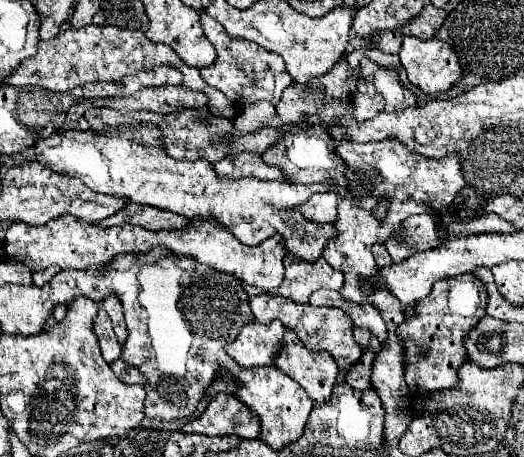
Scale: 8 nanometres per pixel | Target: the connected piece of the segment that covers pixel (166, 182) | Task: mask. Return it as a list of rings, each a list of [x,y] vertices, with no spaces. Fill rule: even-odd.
[[[146,125],[134,131],[106,131],[102,135],[94,135],[92,131],[60,131],[46,139],[38,139],[36,155],[42,165],[80,179],[96,193],[126,199],[128,203],[152,205],[184,215],[188,219],[202,217],[206,221],[218,221],[220,225],[230,229],[244,245],[260,245],[264,239],[278,233],[284,239],[284,249],[308,263],[318,261],[326,243],[338,233],[334,223],[308,221],[298,211],[298,207],[306,203],[314,193],[334,191],[340,197],[352,199],[346,187],[292,185],[252,177],[220,177],[214,171],[214,165],[206,159],[170,159],[166,151],[162,151],[162,143],[158,143],[158,131]]]

